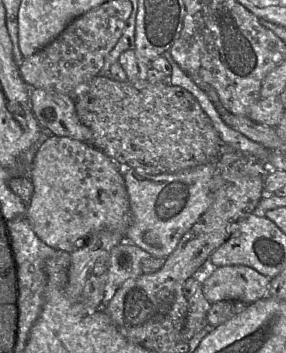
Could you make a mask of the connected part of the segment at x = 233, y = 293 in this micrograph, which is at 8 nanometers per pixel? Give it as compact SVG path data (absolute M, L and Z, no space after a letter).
M241 265L212 268L210 273L199 276L203 296L210 304L227 300L253 303L266 295L270 279L255 269Z

